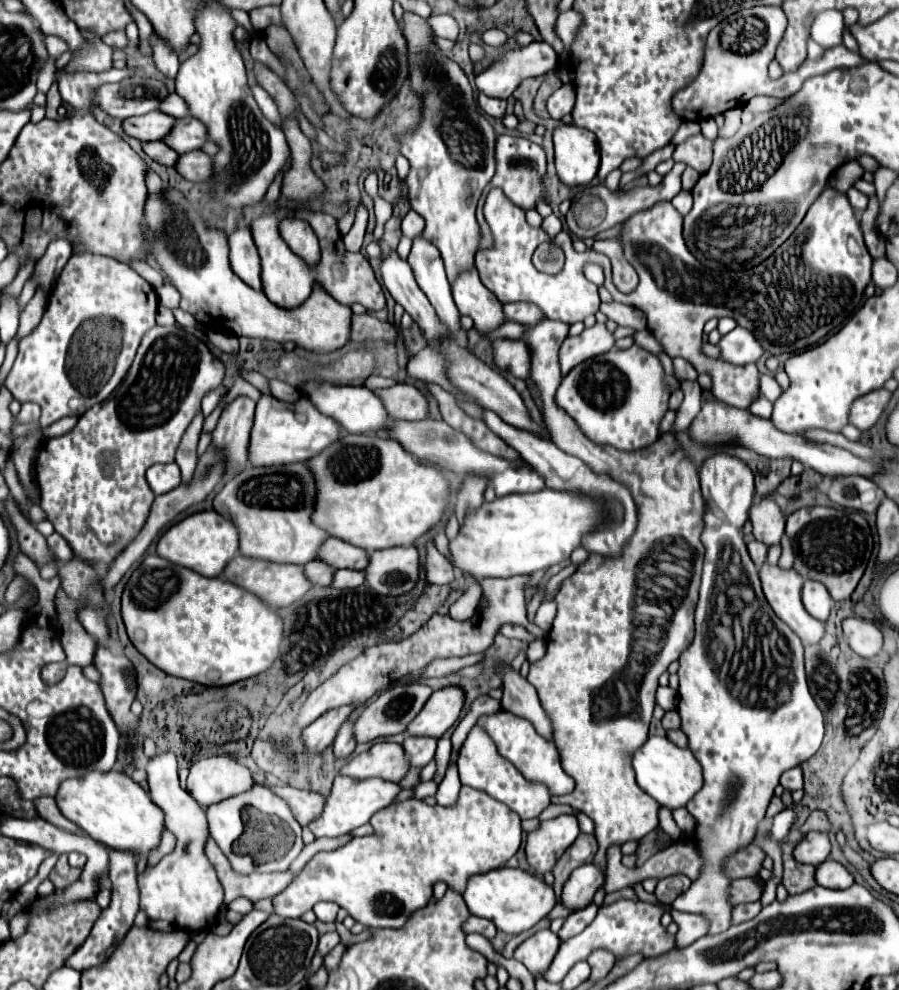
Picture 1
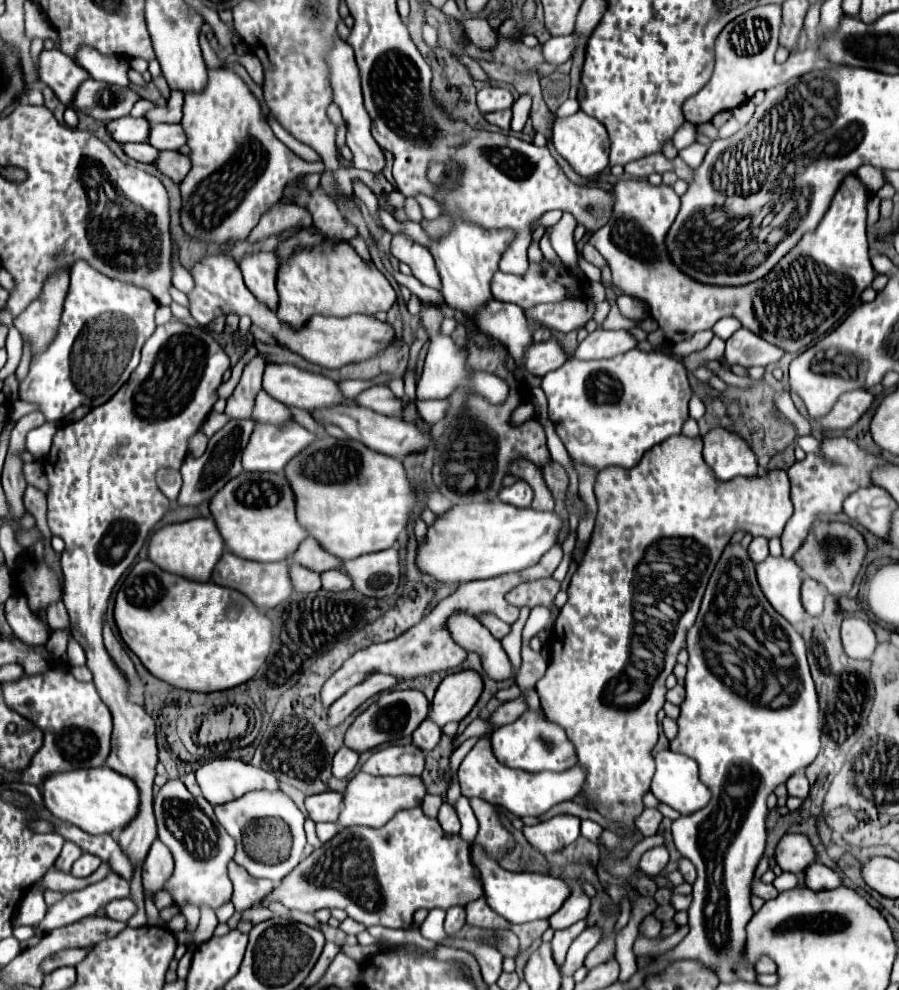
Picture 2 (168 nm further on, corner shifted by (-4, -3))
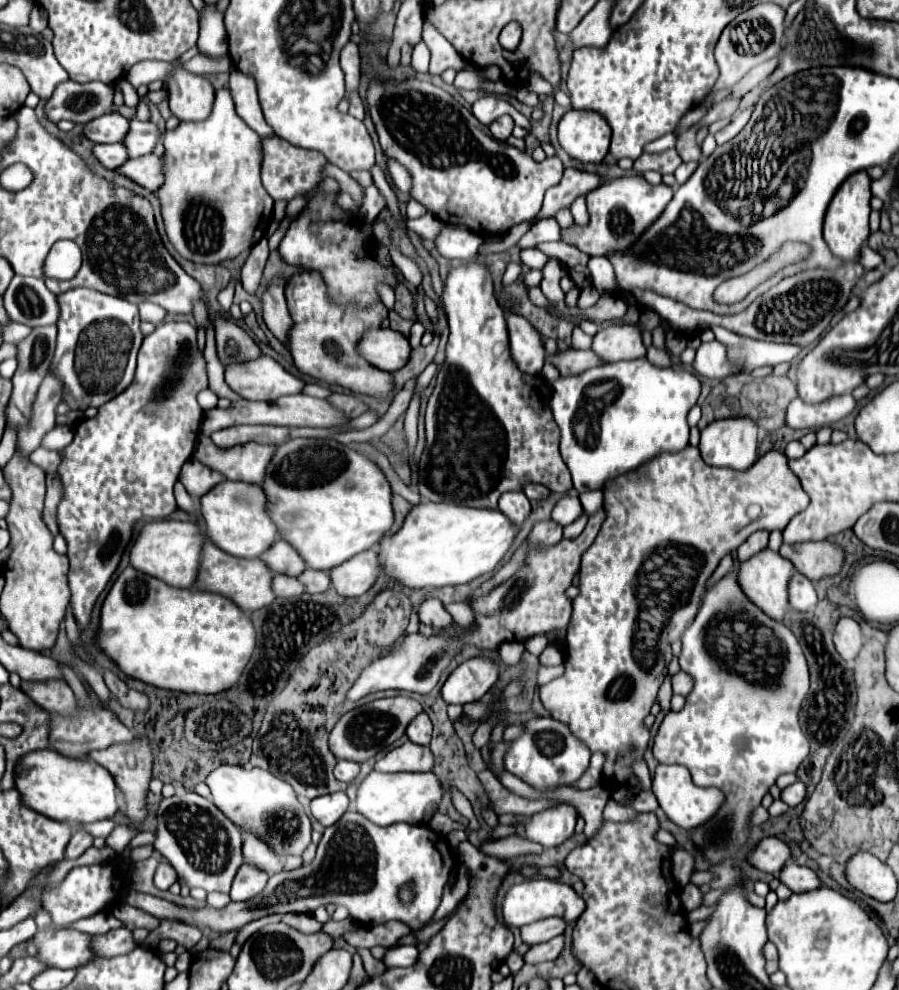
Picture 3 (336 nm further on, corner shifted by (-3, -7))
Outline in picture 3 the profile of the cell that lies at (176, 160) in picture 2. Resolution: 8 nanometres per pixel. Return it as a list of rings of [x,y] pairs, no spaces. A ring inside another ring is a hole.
[[[154,153],[130,159],[130,163],[124,163],[118,171],[150,191],[156,191],[164,183],[164,159]]]

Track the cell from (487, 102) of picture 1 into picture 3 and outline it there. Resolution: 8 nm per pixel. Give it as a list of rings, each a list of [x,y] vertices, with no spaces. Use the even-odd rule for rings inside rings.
[[[502,115],[500,119],[496,119],[492,125],[490,125],[490,131],[496,139],[500,141],[506,141],[510,135],[512,135],[512,129],[514,129],[514,121],[510,115]]]

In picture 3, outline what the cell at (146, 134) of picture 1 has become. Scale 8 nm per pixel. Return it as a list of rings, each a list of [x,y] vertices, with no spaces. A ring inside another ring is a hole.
[[[114,111],[86,123],[84,135],[94,143],[122,143],[128,129],[130,129],[128,119],[124,119],[118,111]]]

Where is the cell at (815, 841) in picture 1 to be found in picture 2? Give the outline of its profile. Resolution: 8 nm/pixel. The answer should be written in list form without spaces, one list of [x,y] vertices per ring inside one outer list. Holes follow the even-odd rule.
[[[801,833],[783,835],[775,847],[775,861],[783,871],[799,873],[815,861],[815,849]]]

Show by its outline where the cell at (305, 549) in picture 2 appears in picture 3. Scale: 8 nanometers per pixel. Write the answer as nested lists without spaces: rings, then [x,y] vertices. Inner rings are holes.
[[[278,539],[270,551],[262,555],[262,561],[274,571],[274,573],[284,573],[298,577],[300,573],[306,571],[306,561],[298,555],[298,551],[284,539]]]

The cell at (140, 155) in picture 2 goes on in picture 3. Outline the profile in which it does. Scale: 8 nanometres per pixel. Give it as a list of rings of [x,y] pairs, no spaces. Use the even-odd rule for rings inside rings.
[[[114,143],[114,145],[96,145],[94,147],[94,155],[96,159],[110,169],[122,167],[122,163],[126,163],[130,159],[126,147],[122,143]]]

